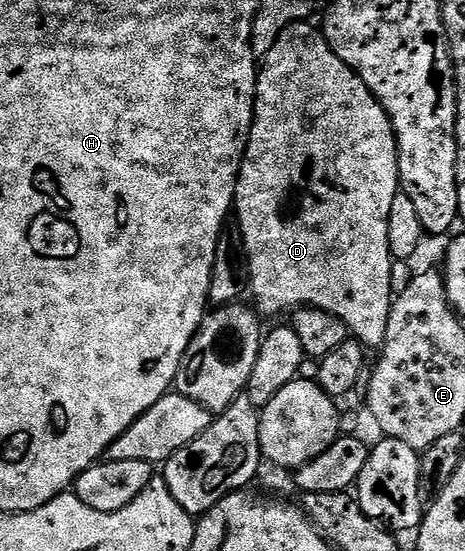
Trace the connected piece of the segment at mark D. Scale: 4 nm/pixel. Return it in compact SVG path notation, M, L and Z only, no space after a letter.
M310 22L290 23L273 41L269 53L262 56L261 66L255 80L255 120L251 123L251 132L247 135L247 148L243 154L243 164L239 170L239 180L235 186L234 218L239 218L237 230L243 239L245 256L245 275L249 280L249 291L255 294L259 302L258 310L267 315L275 315L279 307L290 308L292 305L320 307L330 315L337 316L347 327L348 332L363 345L364 348L382 348L385 333L389 325L389 313L393 302L390 289L390 267L392 263L389 249L389 209L393 209L393 197L401 194L399 185L399 154L395 130L385 113L383 106L373 97L371 90L361 81L361 77L323 38L318 26L310 27Z

